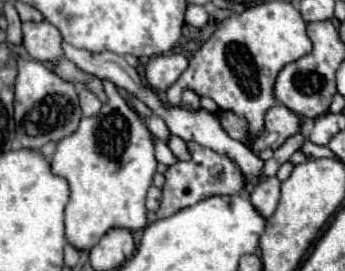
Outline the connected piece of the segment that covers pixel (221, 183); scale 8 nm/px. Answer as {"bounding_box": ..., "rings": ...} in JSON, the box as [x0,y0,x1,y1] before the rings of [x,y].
{"bounding_box":[157,141,245,217],"rings":[[[187,141],[187,149],[191,159],[189,161],[177,161],[173,165],[167,167],[165,171],[165,185],[163,185],[163,199],[161,199],[161,207],[157,211],[157,217],[171,217],[177,211],[195,205],[201,199],[207,199],[211,195],[241,195],[245,191],[245,177],[241,175],[237,163],[233,159],[229,159],[227,155],[215,153],[211,149],[201,147],[195,141]]]}

